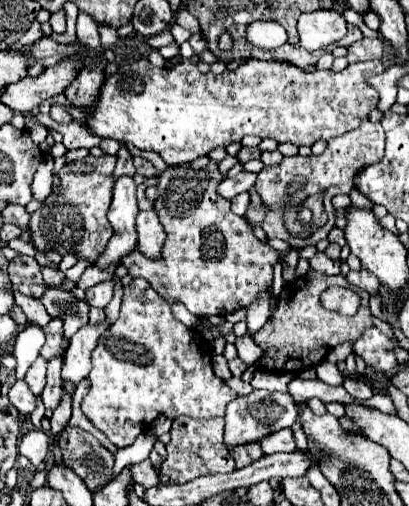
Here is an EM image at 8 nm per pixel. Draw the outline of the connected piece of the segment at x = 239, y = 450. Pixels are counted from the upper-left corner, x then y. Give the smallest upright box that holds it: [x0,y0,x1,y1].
[232,443,262,467]

